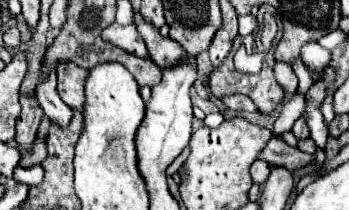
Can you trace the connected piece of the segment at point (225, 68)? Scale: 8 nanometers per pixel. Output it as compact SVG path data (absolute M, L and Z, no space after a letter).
M238 35L226 60L214 68L210 74L210 90L214 96L230 96L230 94L246 94L252 98L260 114L272 114L276 106L284 100L284 90L278 86L272 68L275 66L274 52L267 52L264 66L258 74L244 74L234 67L233 57L244 38Z

